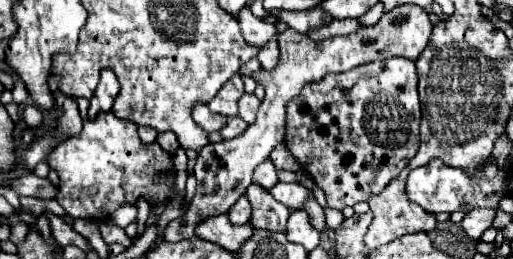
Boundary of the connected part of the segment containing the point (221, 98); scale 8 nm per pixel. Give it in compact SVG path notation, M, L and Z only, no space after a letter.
M234 75L208 103L210 111L220 115L238 115L238 99L244 95L244 83L240 75Z

